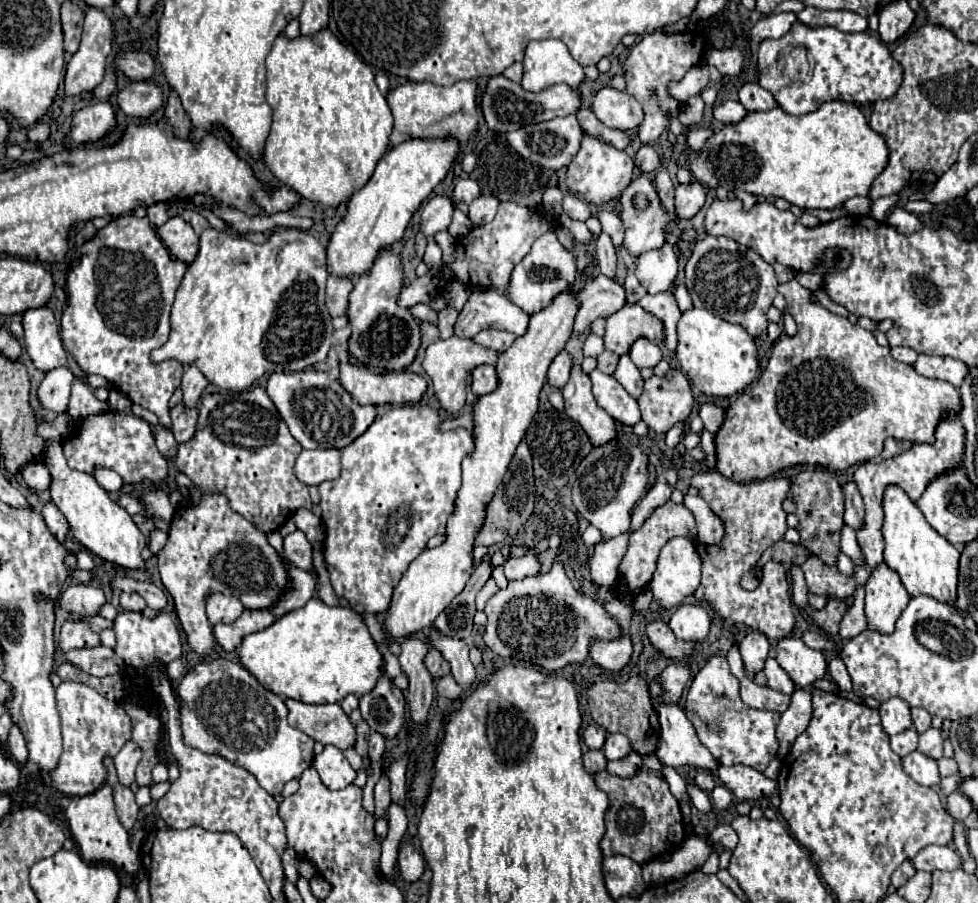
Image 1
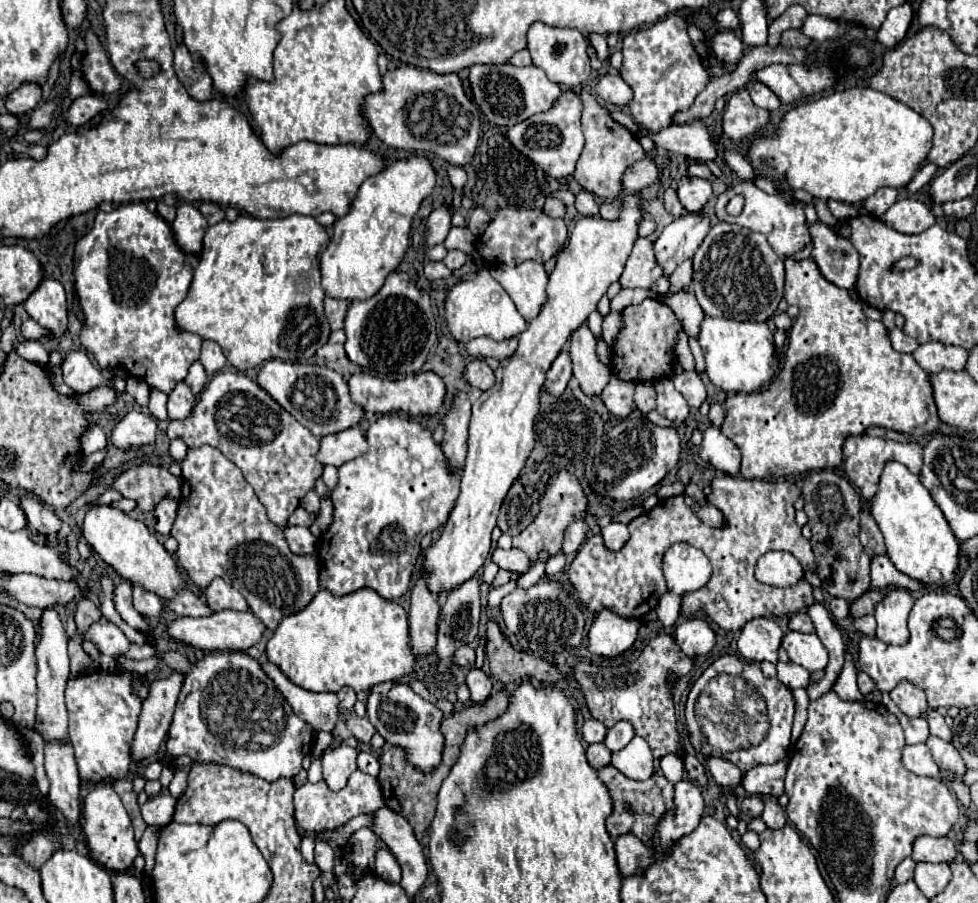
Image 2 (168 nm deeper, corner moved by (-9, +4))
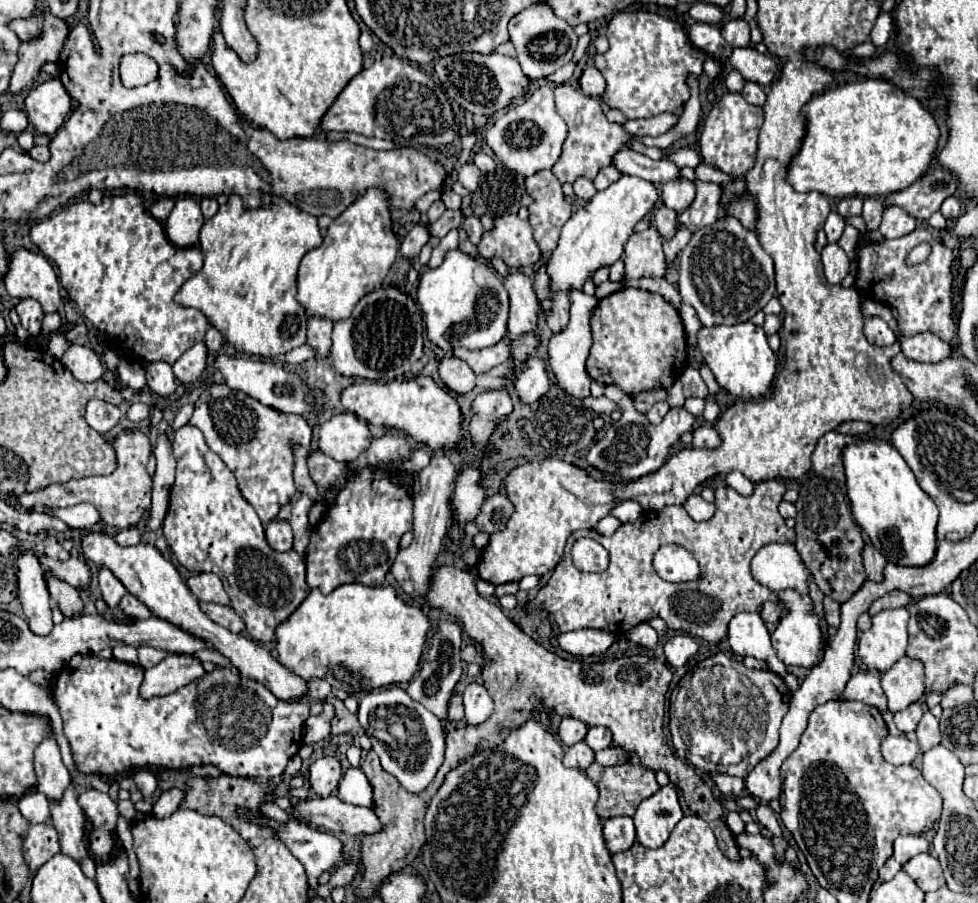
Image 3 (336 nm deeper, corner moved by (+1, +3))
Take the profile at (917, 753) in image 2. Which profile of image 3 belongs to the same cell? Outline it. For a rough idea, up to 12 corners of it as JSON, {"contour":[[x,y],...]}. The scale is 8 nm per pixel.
{"contour":[[889,734],[881,754],[889,764],[911,764],[917,758],[917,742]]}

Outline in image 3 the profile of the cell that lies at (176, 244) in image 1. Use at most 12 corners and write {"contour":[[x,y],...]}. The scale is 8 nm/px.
{"contour":[[179,198],[165,222],[169,240],[199,242],[205,218],[195,198]]}

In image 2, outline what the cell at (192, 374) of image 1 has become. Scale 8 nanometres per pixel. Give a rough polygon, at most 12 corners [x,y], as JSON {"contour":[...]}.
{"contour":[[203,341],[201,365],[207,375],[215,375],[225,367],[221,347],[213,341]]}

